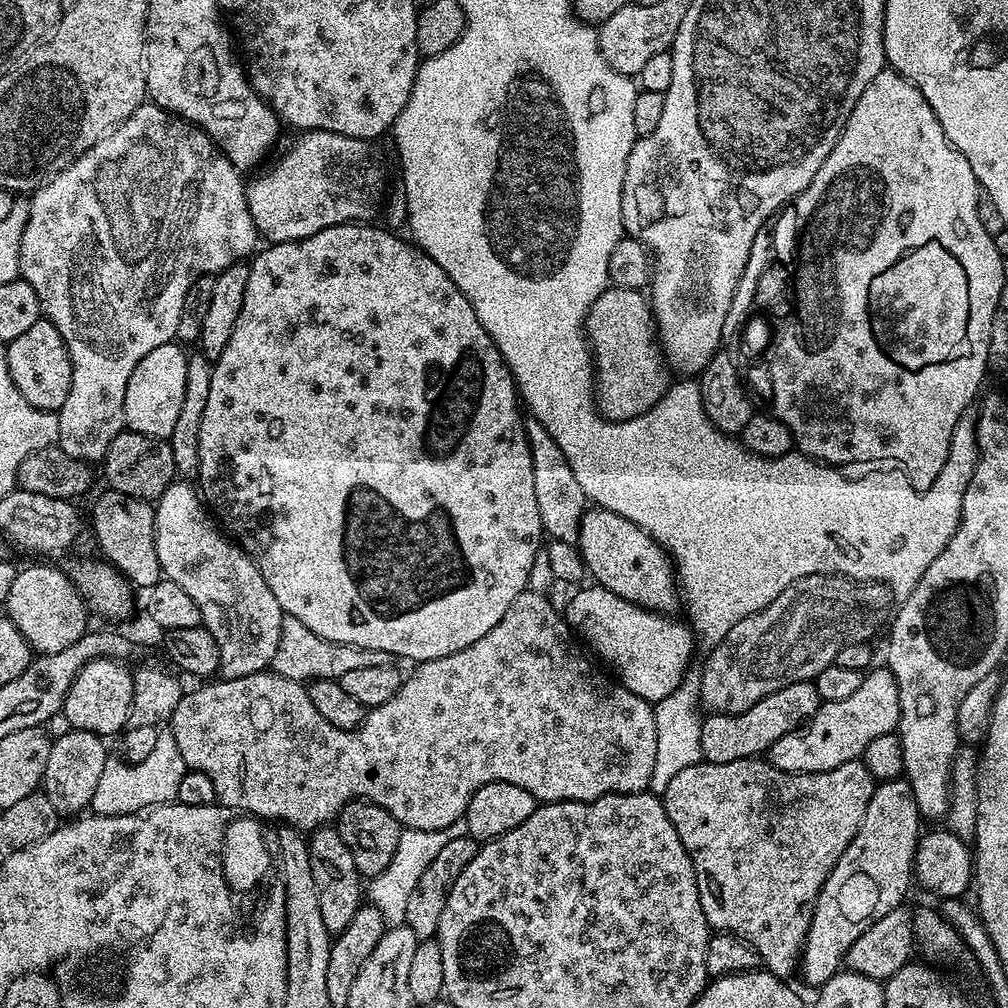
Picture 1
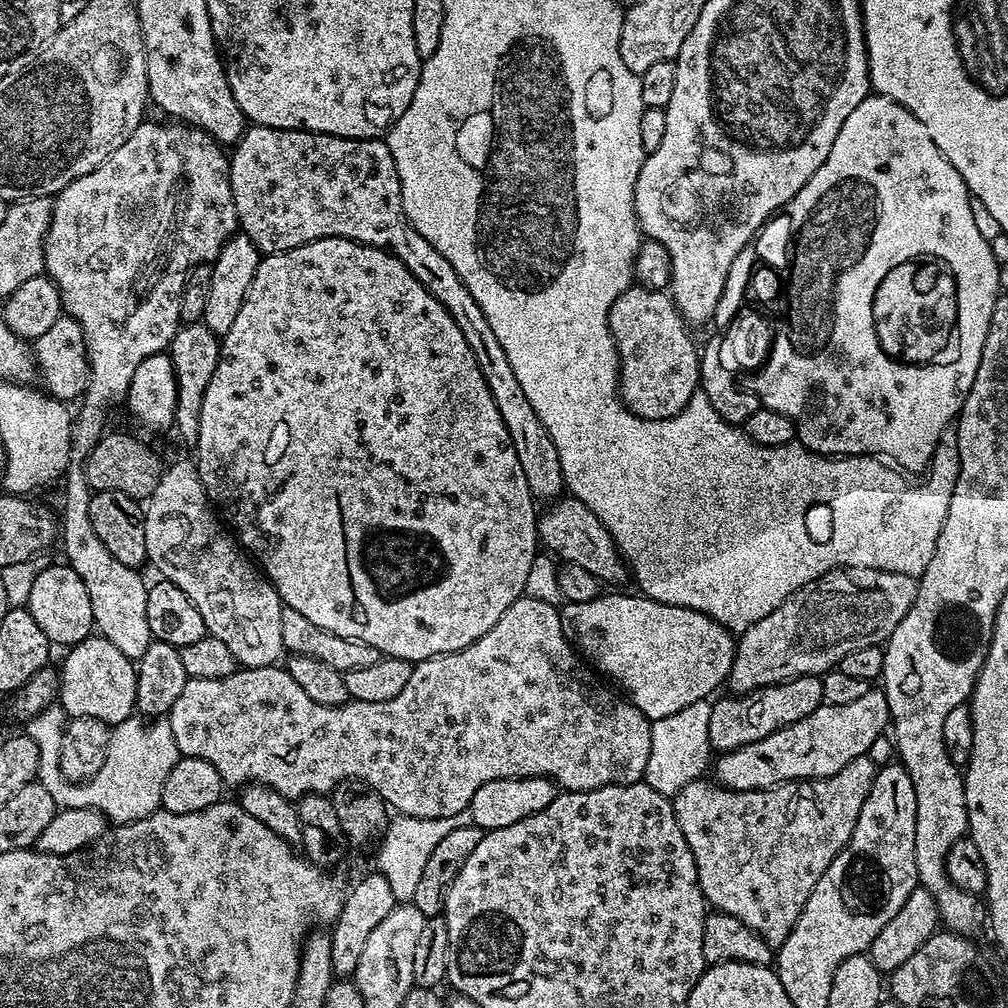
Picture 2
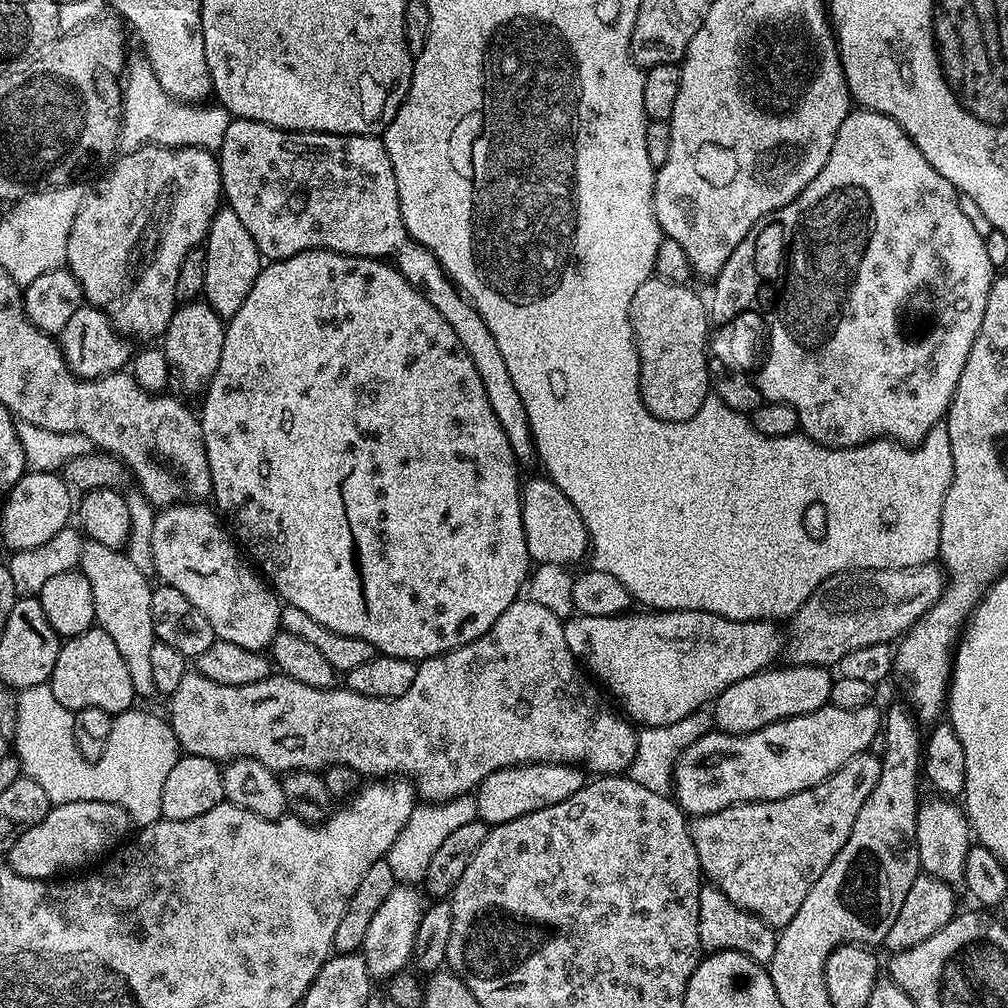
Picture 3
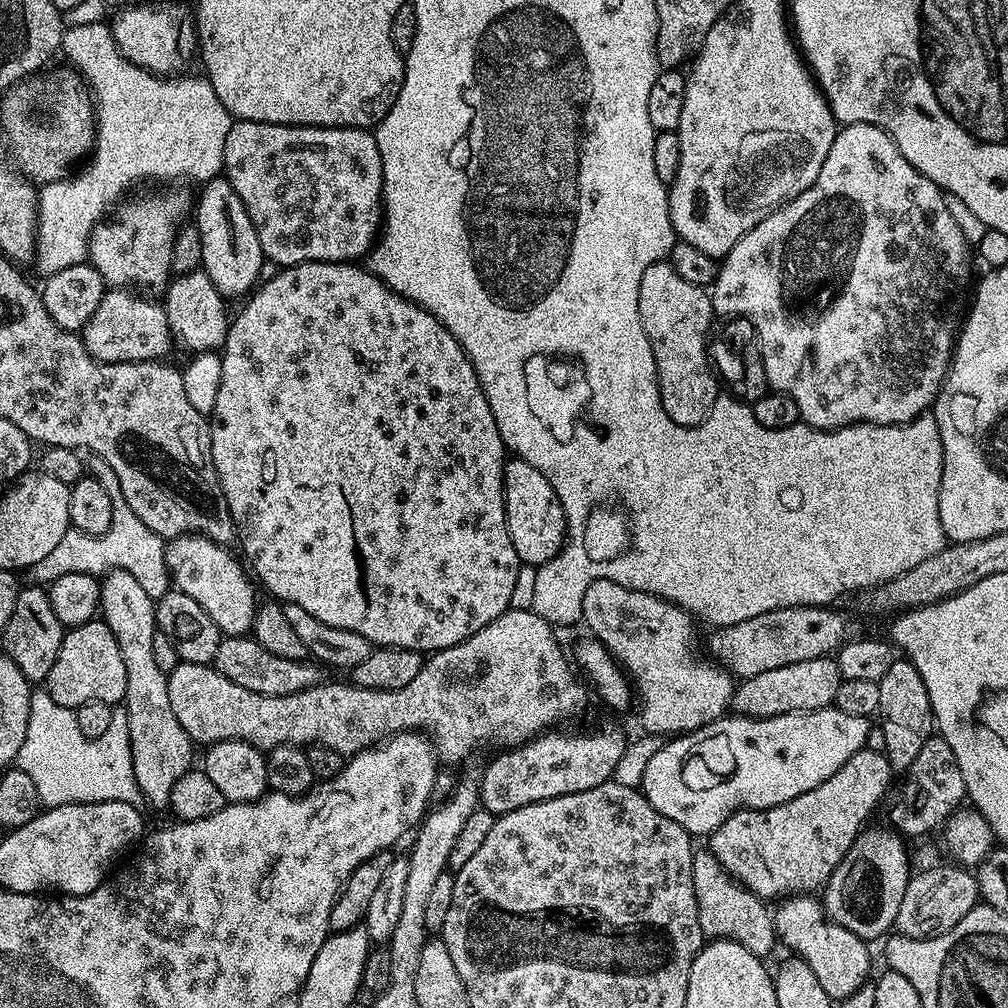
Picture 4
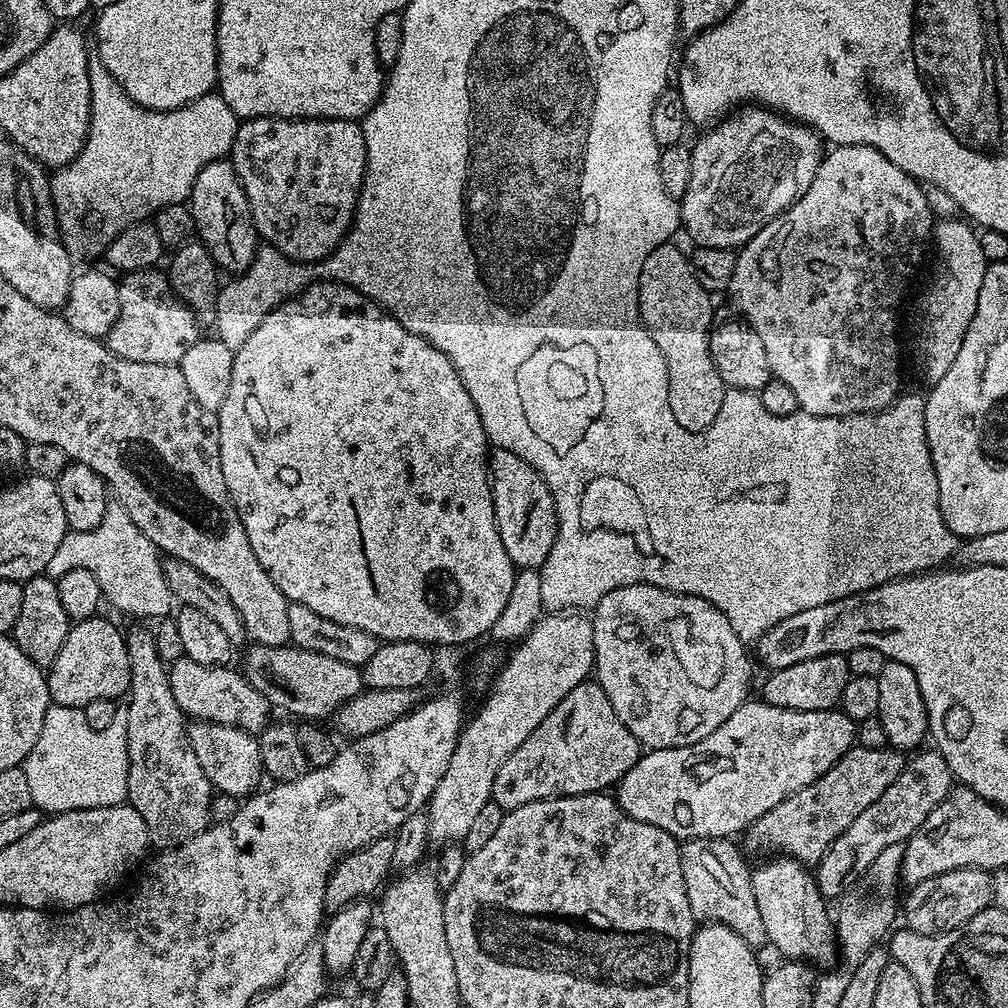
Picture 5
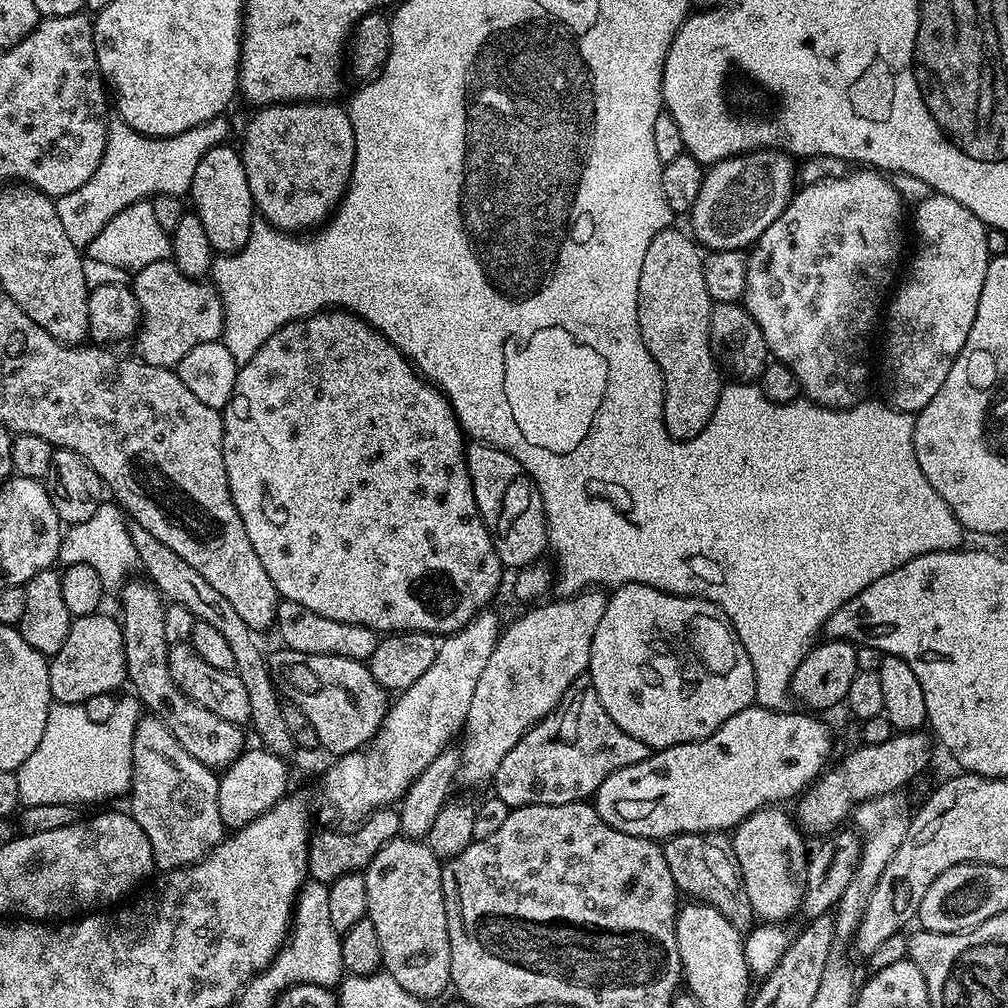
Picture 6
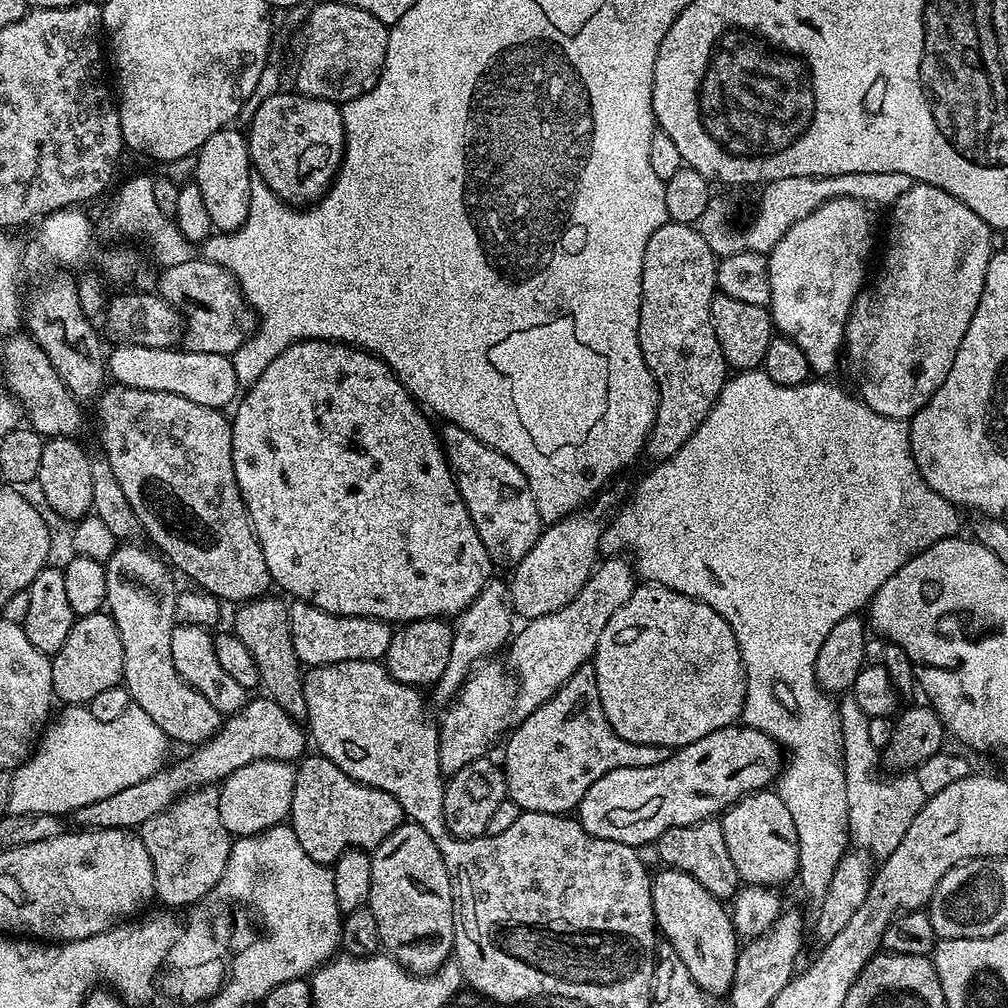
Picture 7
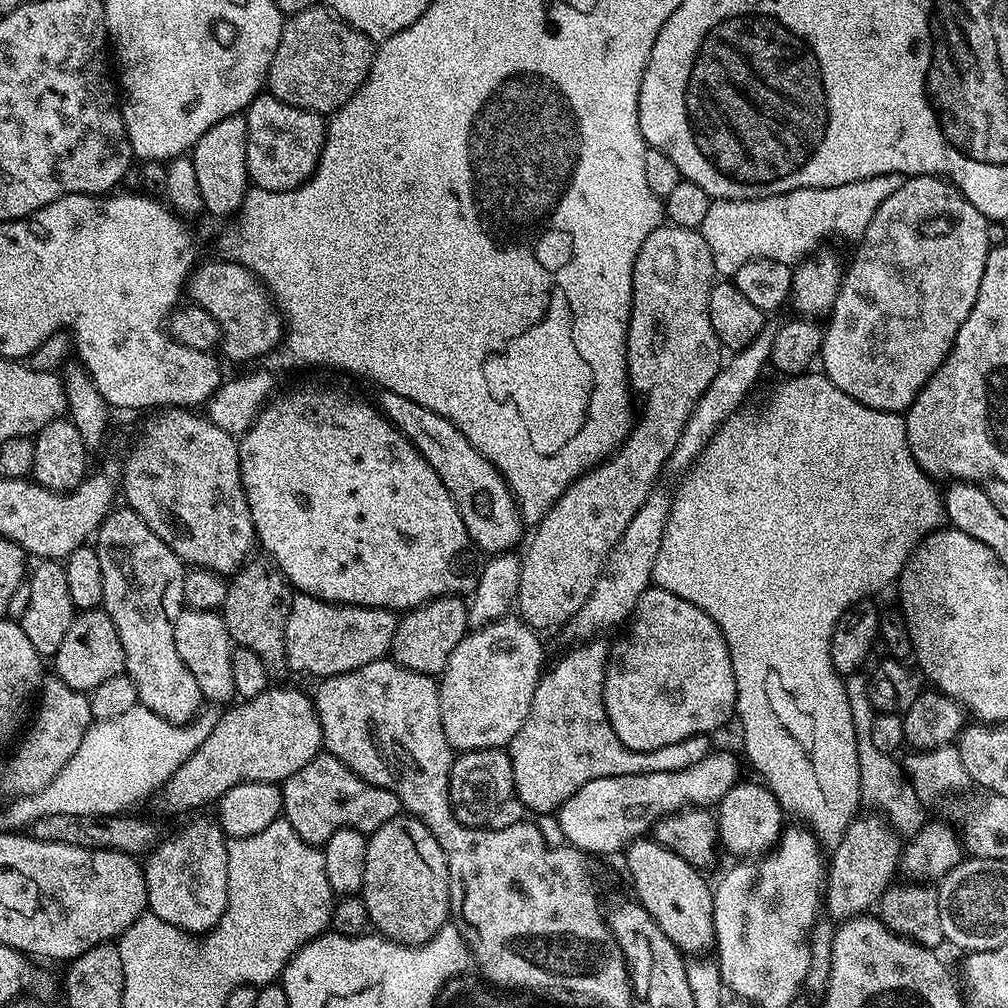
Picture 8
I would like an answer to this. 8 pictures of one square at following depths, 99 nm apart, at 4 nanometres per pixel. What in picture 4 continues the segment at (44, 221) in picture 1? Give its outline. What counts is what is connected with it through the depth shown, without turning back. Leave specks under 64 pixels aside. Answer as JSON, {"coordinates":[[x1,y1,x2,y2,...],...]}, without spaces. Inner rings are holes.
{"coordinates":[[156,192,153,196,130,200,119,205,120,220,105,219,92,231,88,260,98,270,105,285,129,290,153,288,157,294,163,293,173,275,172,251,176,231,185,219,184,211,187,208,189,211,190,200,188,204,188,196,184,192],[114,569,100,580,99,615,110,626,110,634,114,634,118,650,122,650,122,662,126,662,126,694,122,706,128,711,136,785,143,803,167,809,175,783,193,767,194,742,182,730,182,722,178,722,174,710,170,710,168,673,158,670,154,658,154,634,158,630,154,600,132,574]]}

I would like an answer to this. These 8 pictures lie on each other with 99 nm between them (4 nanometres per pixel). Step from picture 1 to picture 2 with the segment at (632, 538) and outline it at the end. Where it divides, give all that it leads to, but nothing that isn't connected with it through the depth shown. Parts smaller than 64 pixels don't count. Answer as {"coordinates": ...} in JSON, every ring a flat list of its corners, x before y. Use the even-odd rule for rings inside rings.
{"coordinates":[[568,494,555,502,549,503,548,508,539,513,538,516,538,540,541,545,549,548,547,551,553,557,561,556,559,559,565,564,582,566,582,570,590,570,605,585,620,586,630,576,630,569,624,562,624,557,616,549,614,538,602,526,602,522,582,501]]}

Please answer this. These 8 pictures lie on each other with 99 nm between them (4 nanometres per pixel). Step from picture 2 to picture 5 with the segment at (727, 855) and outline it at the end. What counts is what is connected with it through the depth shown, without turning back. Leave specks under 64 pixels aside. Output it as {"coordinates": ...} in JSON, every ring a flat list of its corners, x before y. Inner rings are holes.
{"coordinates":[[852,747,838,763,826,770,826,774,822,774,822,778,810,782,806,790,798,790,798,794,790,794,786,802,778,802,774,810,755,820,743,833,743,847,749,853,779,854,798,860,805,866,819,864,846,826,850,826,850,822,854,822,866,806,878,802,878,798,886,794,890,782,902,774,905,763,905,753,897,752,895,748,866,750]]}

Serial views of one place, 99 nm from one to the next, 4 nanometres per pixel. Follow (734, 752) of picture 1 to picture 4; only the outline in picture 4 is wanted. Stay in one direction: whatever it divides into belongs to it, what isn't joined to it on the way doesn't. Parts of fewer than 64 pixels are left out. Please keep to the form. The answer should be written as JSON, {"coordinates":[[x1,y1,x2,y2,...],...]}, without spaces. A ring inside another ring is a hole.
{"coordinates":[[832,656,810,658,810,662,794,662,790,666,778,666,778,670,765,670,763,674,754,674,750,678,740,680,732,689,731,711,738,716,753,716,756,720,770,718,778,714,791,712,809,712,819,708,835,705,838,686,840,685,840,671]]}

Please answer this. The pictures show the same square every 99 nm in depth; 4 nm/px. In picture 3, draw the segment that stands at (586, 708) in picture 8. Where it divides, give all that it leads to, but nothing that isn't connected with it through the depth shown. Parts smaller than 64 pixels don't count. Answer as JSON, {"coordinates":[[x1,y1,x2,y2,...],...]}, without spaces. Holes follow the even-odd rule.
{"coordinates":[[515,764,513,768,503,768,490,774,480,783,479,788,475,789,476,815,489,826,514,822,514,818,534,814,534,810,542,810,546,806,566,802,566,798,578,794,578,790,585,782,585,773,579,767,571,764]]}

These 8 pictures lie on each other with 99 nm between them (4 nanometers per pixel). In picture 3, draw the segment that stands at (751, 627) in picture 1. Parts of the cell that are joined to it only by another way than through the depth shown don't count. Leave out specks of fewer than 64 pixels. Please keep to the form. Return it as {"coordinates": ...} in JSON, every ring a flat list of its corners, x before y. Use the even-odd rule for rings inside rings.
{"coordinates":[[936,562,905,568,862,568,828,576,790,617,792,629,787,629,786,632,787,663,834,666,839,660,846,658,850,650,899,641,900,637,918,622,918,618,922,618,922,614,926,614,926,610,930,610,930,606,938,602,944,592,945,583,946,573]]}

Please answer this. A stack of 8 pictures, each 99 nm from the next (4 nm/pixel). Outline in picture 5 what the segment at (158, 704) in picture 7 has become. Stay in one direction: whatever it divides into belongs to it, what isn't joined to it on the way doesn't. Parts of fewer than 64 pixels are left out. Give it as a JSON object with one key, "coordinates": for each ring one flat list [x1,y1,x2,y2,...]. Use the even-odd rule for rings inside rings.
{"coordinates":[[192,720,188,724,188,737,190,746,194,746,194,755,198,758,198,766,202,766,202,774,206,774,206,778,220,796,247,798,261,787,260,779,263,781,266,773,262,766,260,741,253,733,234,726,222,726,218,722]]}

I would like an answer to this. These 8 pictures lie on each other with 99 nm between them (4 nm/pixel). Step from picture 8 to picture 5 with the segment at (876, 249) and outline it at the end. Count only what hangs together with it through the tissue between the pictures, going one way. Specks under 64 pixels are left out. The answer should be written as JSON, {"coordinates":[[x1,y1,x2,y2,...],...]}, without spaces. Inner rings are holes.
{"coordinates":[[960,218,941,219,934,228,934,248,936,244,940,273,920,300,920,321,916,324,916,352,928,382,940,380,942,374,950,370,954,358,958,358,962,338,966,338,970,318,974,318,978,306,978,290,982,290,982,278,986,278,990,260,984,257,984,248,975,231,977,229,971,223]]}

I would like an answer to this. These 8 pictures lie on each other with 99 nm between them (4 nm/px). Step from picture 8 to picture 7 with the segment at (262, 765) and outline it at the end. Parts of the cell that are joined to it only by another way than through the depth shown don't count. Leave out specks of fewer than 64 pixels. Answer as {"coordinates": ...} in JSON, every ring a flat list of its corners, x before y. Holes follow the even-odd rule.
{"coordinates":[[249,699,247,704,231,713,207,742,189,751,192,752,189,756,176,761,173,759,150,778,134,782,134,786,126,786,126,790,118,790,118,794,110,794,110,798,102,798,99,802,90,802,90,806,74,809,70,814,70,820,76,823,73,825,80,830,136,830,141,824,154,818,154,814,166,811,181,796,198,788,219,785,247,763,260,759,299,761,306,752,306,732,301,721,290,718,290,714,286,714,286,710,282,710,282,706,272,700,259,699]]}

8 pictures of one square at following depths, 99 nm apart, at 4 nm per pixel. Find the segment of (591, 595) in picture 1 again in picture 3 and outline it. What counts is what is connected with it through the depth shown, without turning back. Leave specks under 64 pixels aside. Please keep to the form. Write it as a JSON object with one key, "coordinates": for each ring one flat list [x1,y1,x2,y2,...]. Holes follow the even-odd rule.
{"coordinates":[[702,610,632,611,619,616,573,614,564,620,564,633,570,654,593,677,596,675,595,679,609,693,612,691,620,699,623,715,636,726,662,727,686,718,720,696,722,690,734,686,734,682,742,682,742,678,750,678,775,665,786,648,785,633,772,620,731,620]]}

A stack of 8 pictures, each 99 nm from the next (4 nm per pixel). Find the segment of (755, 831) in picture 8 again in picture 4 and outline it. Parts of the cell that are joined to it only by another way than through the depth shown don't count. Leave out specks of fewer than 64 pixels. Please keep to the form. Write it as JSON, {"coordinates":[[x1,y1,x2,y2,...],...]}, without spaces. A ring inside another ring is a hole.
{"coordinates":[[810,894,785,897,775,907,773,916,781,945,806,961,821,983,822,990,834,1002,849,997,869,979,871,947,860,936,829,920,823,903,817,897]]}

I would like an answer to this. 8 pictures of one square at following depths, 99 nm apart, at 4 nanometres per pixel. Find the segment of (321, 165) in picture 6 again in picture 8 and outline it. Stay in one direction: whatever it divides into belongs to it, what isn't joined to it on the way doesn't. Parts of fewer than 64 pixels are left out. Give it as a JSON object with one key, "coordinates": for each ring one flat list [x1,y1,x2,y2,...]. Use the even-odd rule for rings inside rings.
{"coordinates":[[261,94,246,109,246,166,249,181,267,192,302,186,314,174,324,149,326,120,310,109,300,109,269,94]]}

